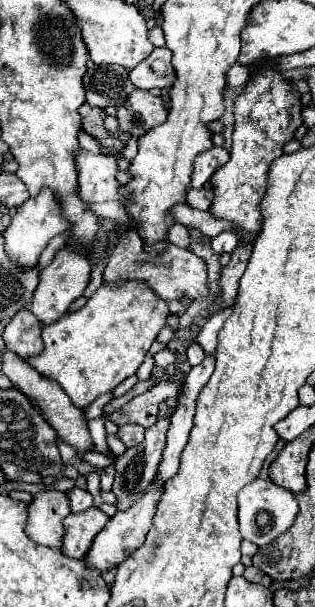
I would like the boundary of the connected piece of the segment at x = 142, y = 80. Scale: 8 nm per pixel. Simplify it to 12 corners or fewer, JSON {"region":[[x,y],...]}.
{"region":[[171,50],[129,70],[135,88],[169,88],[175,80]]}

